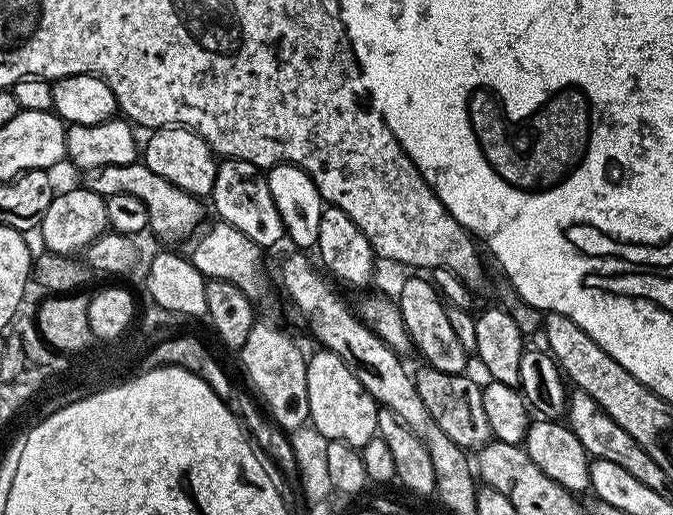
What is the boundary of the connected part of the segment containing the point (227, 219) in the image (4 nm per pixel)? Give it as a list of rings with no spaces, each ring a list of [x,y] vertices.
[[[224,158],[217,163],[210,203],[216,207],[220,215],[217,217],[223,223],[242,230],[242,234],[249,236],[261,249],[268,250],[285,239],[282,214],[278,214],[278,206],[274,206],[267,175],[250,162]]]

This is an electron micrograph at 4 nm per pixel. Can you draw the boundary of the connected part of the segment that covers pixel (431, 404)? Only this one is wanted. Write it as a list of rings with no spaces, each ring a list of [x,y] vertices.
[[[421,367],[421,372],[415,373],[418,398],[422,398],[426,410],[430,410],[430,418],[446,430],[446,434],[453,442],[465,450],[479,450],[493,439],[490,430],[490,418],[486,414],[486,406],[482,406],[483,387],[468,377],[468,374],[446,374],[442,370]]]

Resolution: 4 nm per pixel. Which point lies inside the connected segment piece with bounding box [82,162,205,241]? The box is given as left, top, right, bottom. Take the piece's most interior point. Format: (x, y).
(172, 214)

